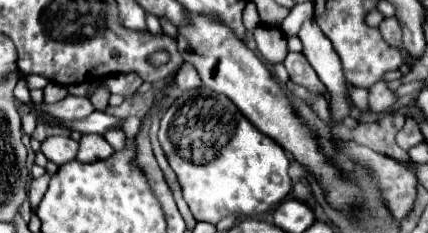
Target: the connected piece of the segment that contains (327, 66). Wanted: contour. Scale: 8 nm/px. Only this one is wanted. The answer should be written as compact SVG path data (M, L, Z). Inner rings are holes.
M313 18L305 20L299 30L299 40L303 42L303 54L307 56L309 64L317 72L319 80L325 84L329 94L333 96L331 102L331 114L337 122L341 122L349 114L349 98L345 88L345 76L341 70L341 60L337 58L337 52L333 50L329 38L321 34L321 28Z

